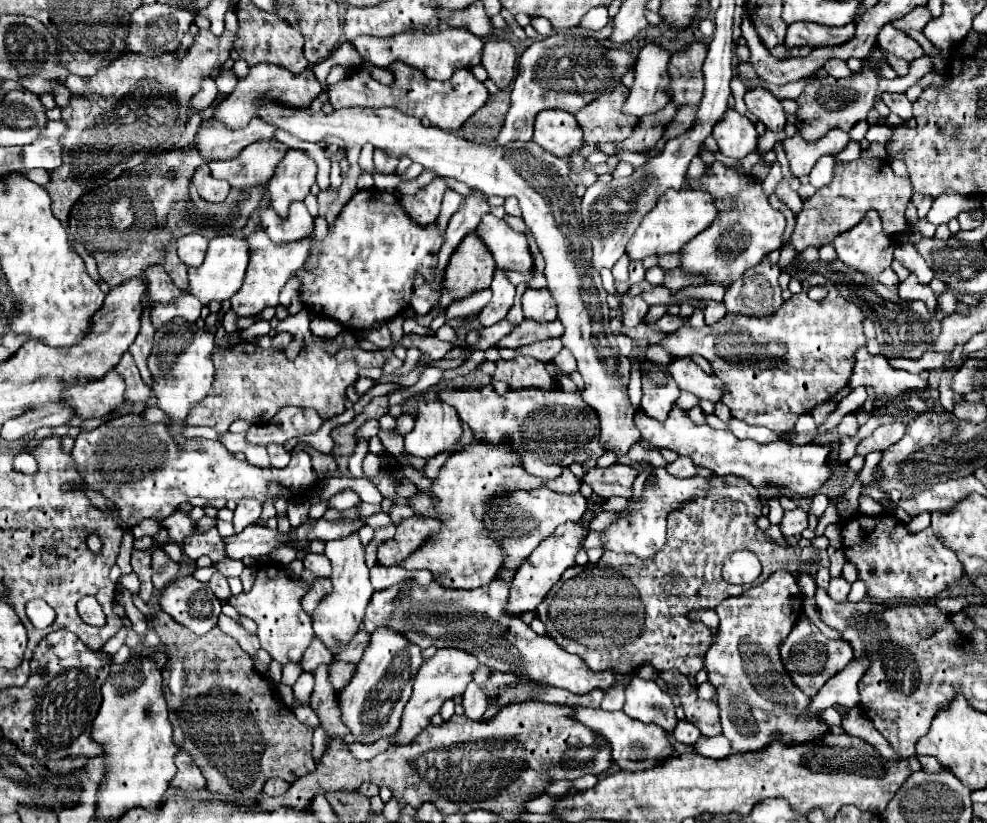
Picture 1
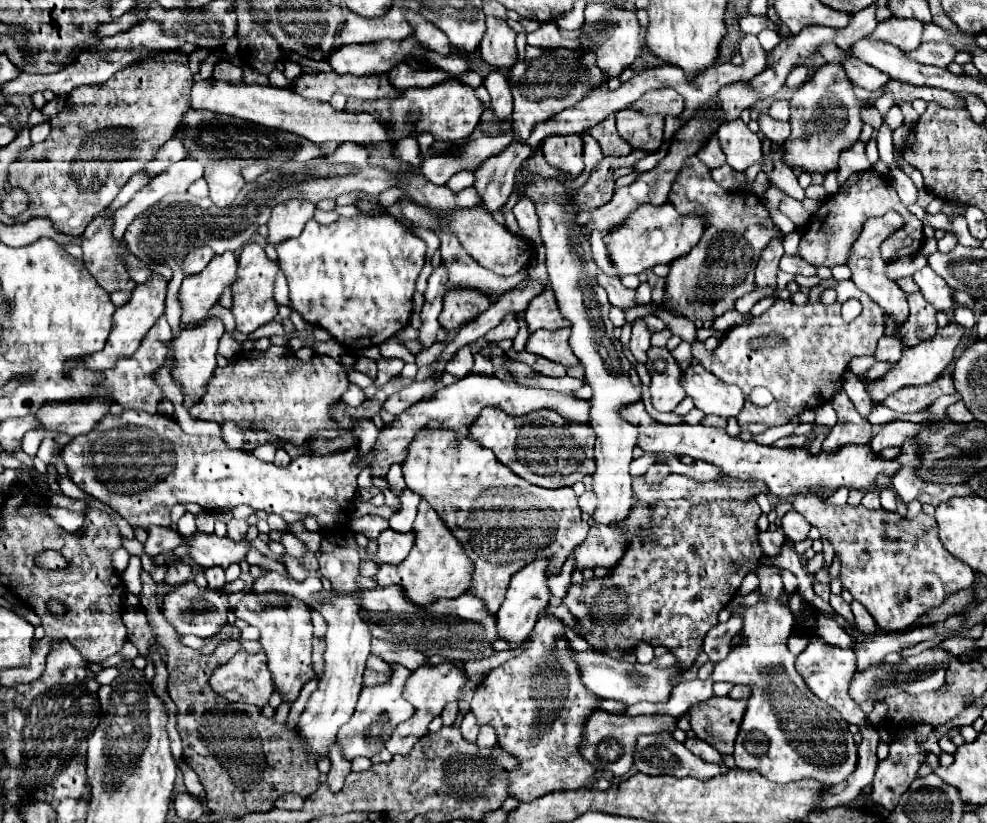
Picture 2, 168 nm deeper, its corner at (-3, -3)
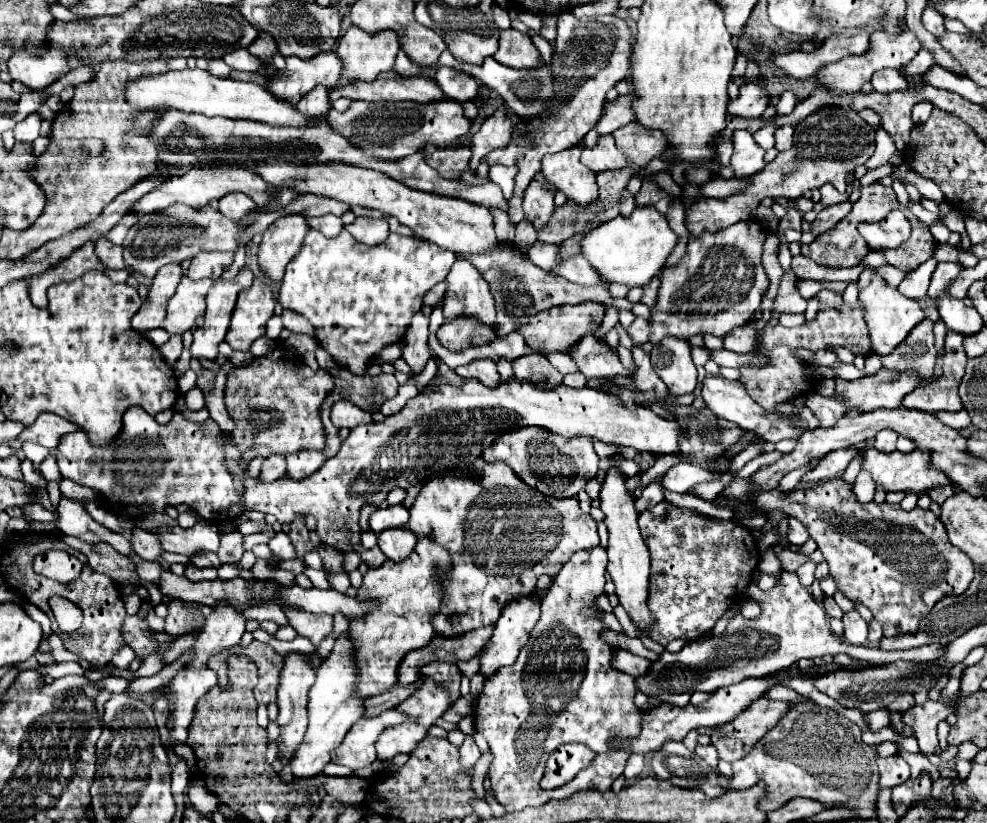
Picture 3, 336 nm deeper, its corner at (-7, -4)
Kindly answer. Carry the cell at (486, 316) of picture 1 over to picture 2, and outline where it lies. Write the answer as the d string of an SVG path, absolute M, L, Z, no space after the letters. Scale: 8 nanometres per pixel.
M510 315L508 319L504 319L504 323L500 323L500 327L488 331L486 341L488 341L488 343L494 343L494 341L502 341L502 339L514 339L516 333L518 333L516 319L514 319L514 315Z

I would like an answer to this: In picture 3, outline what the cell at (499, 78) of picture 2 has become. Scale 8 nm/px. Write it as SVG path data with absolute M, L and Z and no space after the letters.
M498 108L492 116L488 116L484 120L482 128L472 136L472 142L470 142L470 152L472 152L469 163L470 169L465 171L459 180L468 186L481 184L484 180L476 179L476 176L473 175L473 171L480 164L480 158L484 154L488 154L490 150L494 150L494 148L506 146L512 138L512 130L514 130L514 124L512 124L512 120L510 120L510 116L504 108Z

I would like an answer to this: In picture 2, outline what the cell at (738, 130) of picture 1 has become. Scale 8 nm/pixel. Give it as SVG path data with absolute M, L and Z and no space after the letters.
M742 119L726 121L718 127L718 137L726 153L726 163L734 171L746 171L762 159L762 143L756 133Z

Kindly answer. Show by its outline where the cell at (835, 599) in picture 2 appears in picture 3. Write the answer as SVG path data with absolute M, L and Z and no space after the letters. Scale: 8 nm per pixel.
M856 610L846 612L846 614L842 616L842 622L844 622L844 640L846 640L848 644L856 644L856 646L866 644L868 624L866 624L866 620L864 620Z

